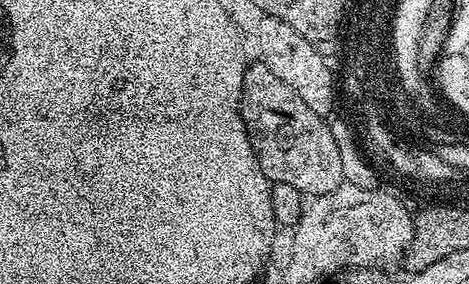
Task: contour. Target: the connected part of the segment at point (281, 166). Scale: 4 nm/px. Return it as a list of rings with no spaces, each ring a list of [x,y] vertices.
[[[260,60],[250,61],[245,67],[241,119],[270,183],[291,184],[303,196],[316,196],[335,192],[345,182],[339,145],[330,123],[299,100],[297,93]]]

